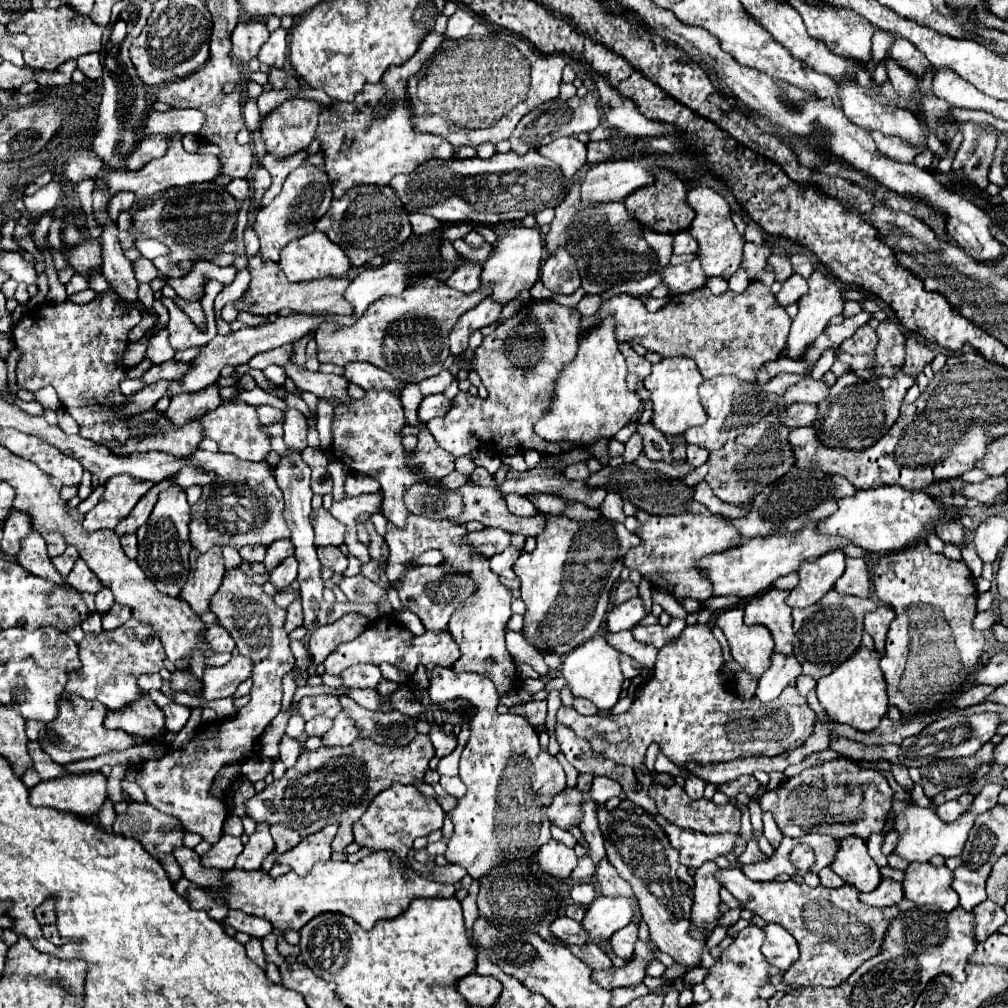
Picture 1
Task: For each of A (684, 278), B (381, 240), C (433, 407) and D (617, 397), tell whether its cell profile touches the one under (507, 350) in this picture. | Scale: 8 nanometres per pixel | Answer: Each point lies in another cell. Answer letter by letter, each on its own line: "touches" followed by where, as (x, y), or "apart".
A: apart
B: apart
C: touches (441, 416)
D: touches (552, 392)

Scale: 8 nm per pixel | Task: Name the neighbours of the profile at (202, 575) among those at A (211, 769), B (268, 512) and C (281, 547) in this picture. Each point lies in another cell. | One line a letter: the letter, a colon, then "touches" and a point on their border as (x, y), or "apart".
A: touches (217, 588)
B: touches (207, 550)
C: apart

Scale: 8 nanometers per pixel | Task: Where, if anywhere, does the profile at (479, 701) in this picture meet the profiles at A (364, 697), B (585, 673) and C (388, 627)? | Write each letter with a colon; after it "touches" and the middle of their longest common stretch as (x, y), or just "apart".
A: apart
B: apart
C: touches (440, 663)

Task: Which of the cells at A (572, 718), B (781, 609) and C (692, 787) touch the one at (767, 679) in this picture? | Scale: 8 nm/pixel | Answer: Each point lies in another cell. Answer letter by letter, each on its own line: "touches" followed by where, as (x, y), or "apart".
A: touches (772, 700)
B: touches (783, 654)
C: apart

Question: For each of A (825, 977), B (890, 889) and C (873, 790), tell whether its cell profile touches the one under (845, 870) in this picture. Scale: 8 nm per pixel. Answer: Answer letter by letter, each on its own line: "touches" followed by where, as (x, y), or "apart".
A: touches (853, 886)
B: touches (873, 889)
C: touches (855, 836)

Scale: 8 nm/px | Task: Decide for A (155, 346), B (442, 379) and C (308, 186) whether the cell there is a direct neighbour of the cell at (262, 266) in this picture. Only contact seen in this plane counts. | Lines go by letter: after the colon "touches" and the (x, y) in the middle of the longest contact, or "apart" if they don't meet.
A: apart
B: apart
C: touches (266, 259)

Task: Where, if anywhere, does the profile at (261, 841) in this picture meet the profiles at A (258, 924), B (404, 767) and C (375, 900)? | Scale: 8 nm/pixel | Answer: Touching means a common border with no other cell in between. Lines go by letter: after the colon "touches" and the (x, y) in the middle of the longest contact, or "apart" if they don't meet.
A: apart
B: touches (264, 821)
C: touches (246, 870)

